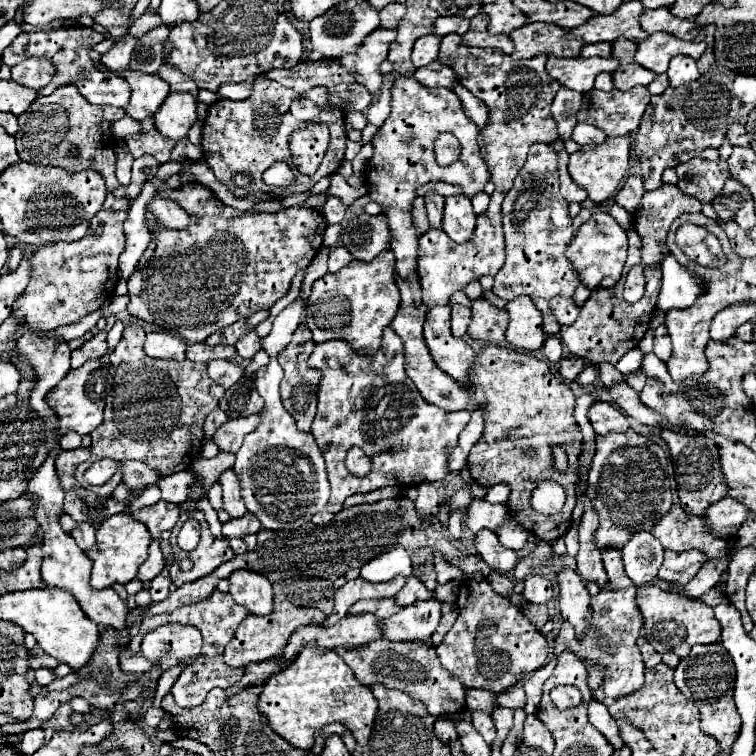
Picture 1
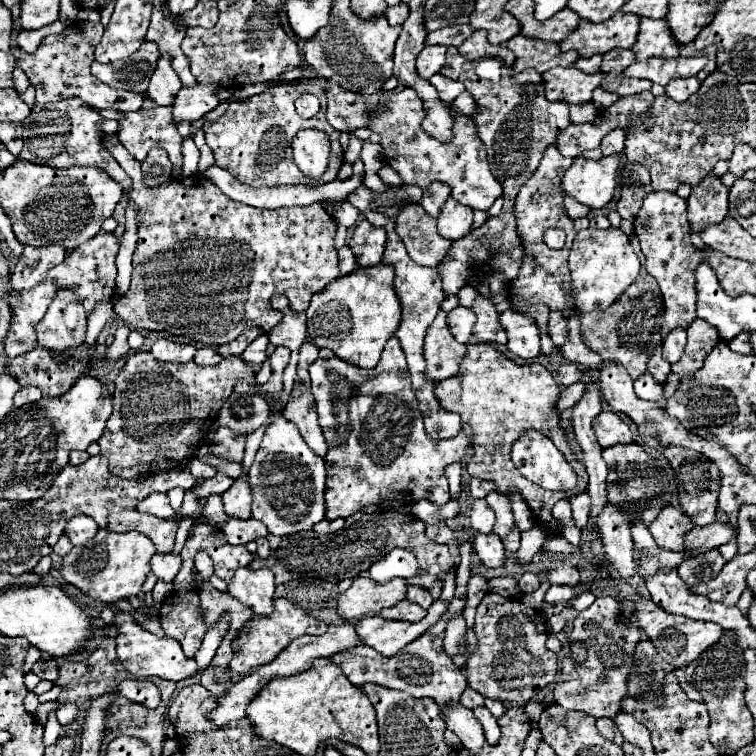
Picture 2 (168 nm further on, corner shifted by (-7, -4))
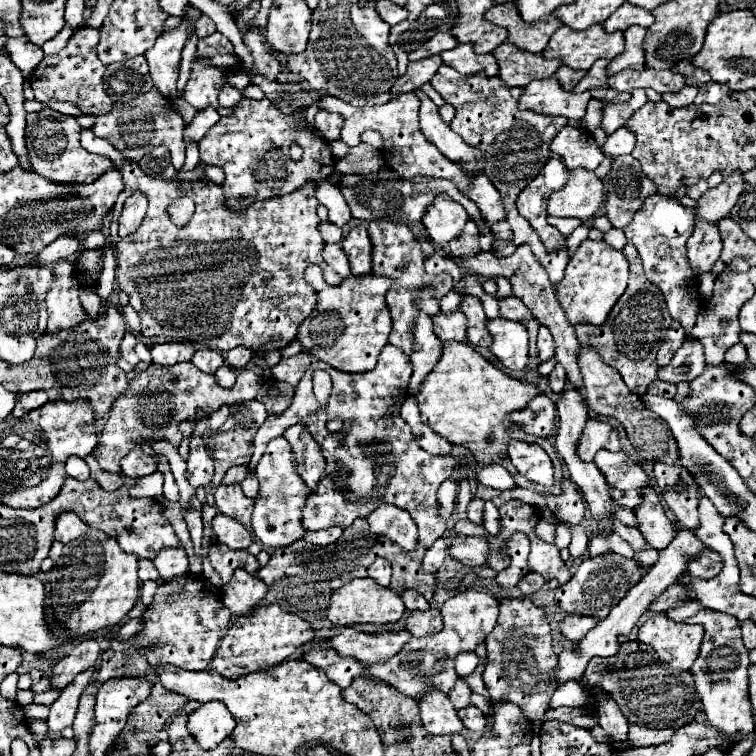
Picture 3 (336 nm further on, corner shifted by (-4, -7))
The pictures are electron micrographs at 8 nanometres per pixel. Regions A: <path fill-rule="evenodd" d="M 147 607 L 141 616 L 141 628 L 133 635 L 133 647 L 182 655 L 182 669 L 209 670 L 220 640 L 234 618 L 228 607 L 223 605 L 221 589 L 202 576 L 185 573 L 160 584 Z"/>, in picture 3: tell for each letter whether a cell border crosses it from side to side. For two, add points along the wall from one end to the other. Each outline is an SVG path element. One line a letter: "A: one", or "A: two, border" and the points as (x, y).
A: one

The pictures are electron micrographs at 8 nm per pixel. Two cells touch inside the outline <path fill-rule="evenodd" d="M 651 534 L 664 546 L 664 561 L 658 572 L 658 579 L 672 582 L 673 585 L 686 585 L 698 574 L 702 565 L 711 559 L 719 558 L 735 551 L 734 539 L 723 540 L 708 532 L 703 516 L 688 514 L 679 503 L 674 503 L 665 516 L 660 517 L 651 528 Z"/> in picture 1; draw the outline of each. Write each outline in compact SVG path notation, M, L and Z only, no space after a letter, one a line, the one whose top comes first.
M674 503L668 513L657 520L651 528L651 534L662 543L665 550L700 550L707 556L707 561L729 555L736 549L733 538L723 540L713 536L708 532L703 516L684 512L679 503Z
M665 550L664 561L658 572L658 579L672 582L673 585L686 585L698 574L702 565L707 562L707 556L700 550L675 552Z

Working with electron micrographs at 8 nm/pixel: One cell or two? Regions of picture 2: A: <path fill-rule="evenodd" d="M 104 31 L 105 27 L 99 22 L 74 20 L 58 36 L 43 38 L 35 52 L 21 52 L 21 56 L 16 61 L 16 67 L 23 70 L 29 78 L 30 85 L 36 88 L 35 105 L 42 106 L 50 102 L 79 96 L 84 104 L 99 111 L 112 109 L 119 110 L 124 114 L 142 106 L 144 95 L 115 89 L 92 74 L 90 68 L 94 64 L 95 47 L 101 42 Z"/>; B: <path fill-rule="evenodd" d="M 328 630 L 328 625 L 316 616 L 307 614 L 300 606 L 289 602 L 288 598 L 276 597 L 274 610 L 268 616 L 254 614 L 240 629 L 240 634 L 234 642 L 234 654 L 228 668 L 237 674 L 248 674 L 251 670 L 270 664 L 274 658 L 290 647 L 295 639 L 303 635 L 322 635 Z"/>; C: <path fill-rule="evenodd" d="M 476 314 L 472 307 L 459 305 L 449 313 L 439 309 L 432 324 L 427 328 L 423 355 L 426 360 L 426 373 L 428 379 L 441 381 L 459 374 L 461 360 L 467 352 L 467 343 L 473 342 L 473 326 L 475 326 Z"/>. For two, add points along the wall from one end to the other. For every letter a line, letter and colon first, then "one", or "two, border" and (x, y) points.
A: one
B: one
C: two, border (447, 313), (446, 323), (450, 333), (459, 342), (465, 344)

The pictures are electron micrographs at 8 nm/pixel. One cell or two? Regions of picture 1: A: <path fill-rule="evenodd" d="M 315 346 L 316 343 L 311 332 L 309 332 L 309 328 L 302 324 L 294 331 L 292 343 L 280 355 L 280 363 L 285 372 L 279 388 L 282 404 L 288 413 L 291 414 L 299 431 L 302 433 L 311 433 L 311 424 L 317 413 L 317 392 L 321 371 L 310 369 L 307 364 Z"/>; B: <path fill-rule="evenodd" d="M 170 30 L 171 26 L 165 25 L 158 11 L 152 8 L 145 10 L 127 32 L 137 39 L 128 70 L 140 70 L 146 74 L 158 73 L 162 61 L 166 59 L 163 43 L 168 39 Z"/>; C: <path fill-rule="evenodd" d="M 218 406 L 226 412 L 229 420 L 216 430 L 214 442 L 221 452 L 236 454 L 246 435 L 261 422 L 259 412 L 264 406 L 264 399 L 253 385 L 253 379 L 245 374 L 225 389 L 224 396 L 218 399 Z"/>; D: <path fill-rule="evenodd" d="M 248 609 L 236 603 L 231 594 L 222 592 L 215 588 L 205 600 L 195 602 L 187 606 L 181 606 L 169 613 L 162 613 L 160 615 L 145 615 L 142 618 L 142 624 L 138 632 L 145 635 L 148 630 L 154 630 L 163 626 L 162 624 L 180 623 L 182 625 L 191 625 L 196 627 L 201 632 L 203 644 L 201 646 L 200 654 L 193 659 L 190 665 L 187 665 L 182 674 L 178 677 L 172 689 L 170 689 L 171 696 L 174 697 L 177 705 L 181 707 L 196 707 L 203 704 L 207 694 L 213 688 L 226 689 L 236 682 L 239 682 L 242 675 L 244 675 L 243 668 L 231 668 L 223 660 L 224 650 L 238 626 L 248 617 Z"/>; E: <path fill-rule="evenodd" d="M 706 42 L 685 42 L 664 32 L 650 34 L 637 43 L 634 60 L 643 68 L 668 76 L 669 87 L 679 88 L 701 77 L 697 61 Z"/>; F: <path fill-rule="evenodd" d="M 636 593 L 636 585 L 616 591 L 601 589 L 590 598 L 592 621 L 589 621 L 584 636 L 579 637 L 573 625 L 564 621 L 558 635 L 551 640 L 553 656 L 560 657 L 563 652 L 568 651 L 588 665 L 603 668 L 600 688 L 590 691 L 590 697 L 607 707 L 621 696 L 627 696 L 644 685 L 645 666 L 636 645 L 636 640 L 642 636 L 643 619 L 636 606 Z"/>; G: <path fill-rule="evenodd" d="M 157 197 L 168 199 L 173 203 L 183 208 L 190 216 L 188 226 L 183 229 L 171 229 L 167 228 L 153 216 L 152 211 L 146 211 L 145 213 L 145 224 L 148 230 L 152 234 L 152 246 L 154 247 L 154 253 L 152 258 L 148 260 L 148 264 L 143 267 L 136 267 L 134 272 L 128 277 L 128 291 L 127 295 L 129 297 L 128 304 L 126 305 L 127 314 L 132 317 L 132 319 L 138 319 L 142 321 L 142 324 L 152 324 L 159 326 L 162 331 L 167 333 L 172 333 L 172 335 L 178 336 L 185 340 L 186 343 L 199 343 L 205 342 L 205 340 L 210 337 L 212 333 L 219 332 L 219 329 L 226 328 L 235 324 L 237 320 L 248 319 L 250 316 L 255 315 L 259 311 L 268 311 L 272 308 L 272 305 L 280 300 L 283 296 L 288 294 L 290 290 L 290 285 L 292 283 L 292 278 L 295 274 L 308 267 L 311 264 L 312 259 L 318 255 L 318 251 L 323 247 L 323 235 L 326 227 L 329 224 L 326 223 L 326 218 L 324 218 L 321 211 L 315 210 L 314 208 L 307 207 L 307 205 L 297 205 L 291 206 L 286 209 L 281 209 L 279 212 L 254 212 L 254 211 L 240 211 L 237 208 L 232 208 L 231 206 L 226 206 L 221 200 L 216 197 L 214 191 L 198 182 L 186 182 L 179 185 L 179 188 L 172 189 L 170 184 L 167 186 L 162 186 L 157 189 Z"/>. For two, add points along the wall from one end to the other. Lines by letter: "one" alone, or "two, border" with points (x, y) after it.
A: one
B: two, border (164, 25), (153, 27), (137, 39)
C: two, border (258, 414), (252, 413), (247, 416), (229, 419)
D: one
E: two, border (696, 61), (688, 55), (676, 55), (668, 63), (666, 72)
F: one
G: one

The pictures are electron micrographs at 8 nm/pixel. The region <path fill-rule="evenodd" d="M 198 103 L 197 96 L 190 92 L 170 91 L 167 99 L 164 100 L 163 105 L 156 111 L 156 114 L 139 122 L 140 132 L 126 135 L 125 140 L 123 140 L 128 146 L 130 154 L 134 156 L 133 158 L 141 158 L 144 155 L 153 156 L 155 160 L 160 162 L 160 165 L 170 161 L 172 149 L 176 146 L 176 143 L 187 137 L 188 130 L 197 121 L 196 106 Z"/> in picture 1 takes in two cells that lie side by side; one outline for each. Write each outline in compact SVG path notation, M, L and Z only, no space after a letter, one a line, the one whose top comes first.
M171 92L154 115L156 128L162 136L180 142L197 121L197 96L190 92Z
M154 115L148 119L139 122L140 132L126 135L126 146L133 158L141 158L144 155L153 156L160 165L170 161L172 149L176 146L176 141L162 136L162 133L156 128Z

